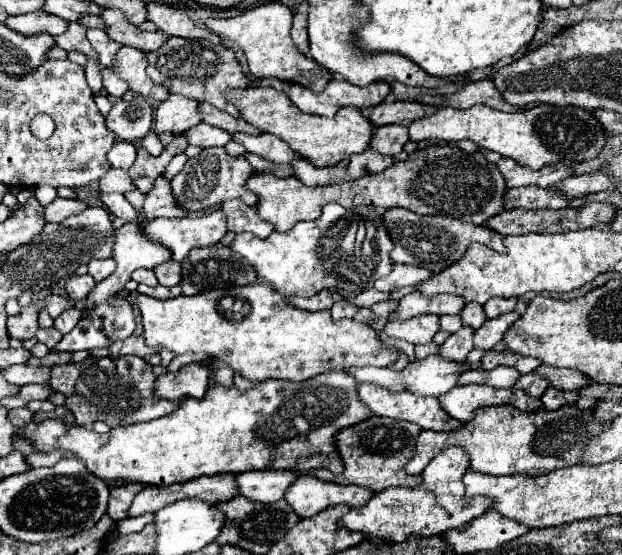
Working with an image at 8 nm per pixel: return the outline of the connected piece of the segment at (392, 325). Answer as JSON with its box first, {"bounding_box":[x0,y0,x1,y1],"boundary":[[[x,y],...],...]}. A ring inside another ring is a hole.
{"bounding_box":[385,315,439,345],"boundary":[[[421,315],[409,321],[389,321],[385,325],[385,335],[403,339],[413,345],[427,345],[431,343],[433,335],[439,331],[439,317],[437,315]]]}

